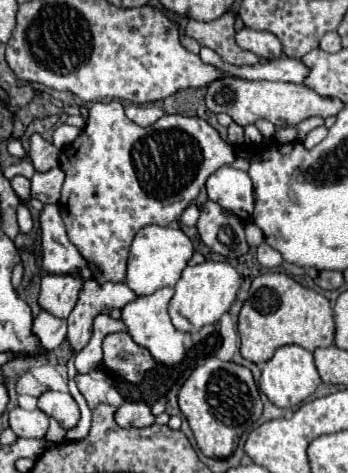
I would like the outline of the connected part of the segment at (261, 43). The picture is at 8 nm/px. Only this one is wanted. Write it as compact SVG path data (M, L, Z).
M244 27L242 31L236 33L236 43L242 49L252 51L258 57L268 59L268 61L278 59L282 55L282 43L272 33L266 33L266 31L254 31L254 29Z

